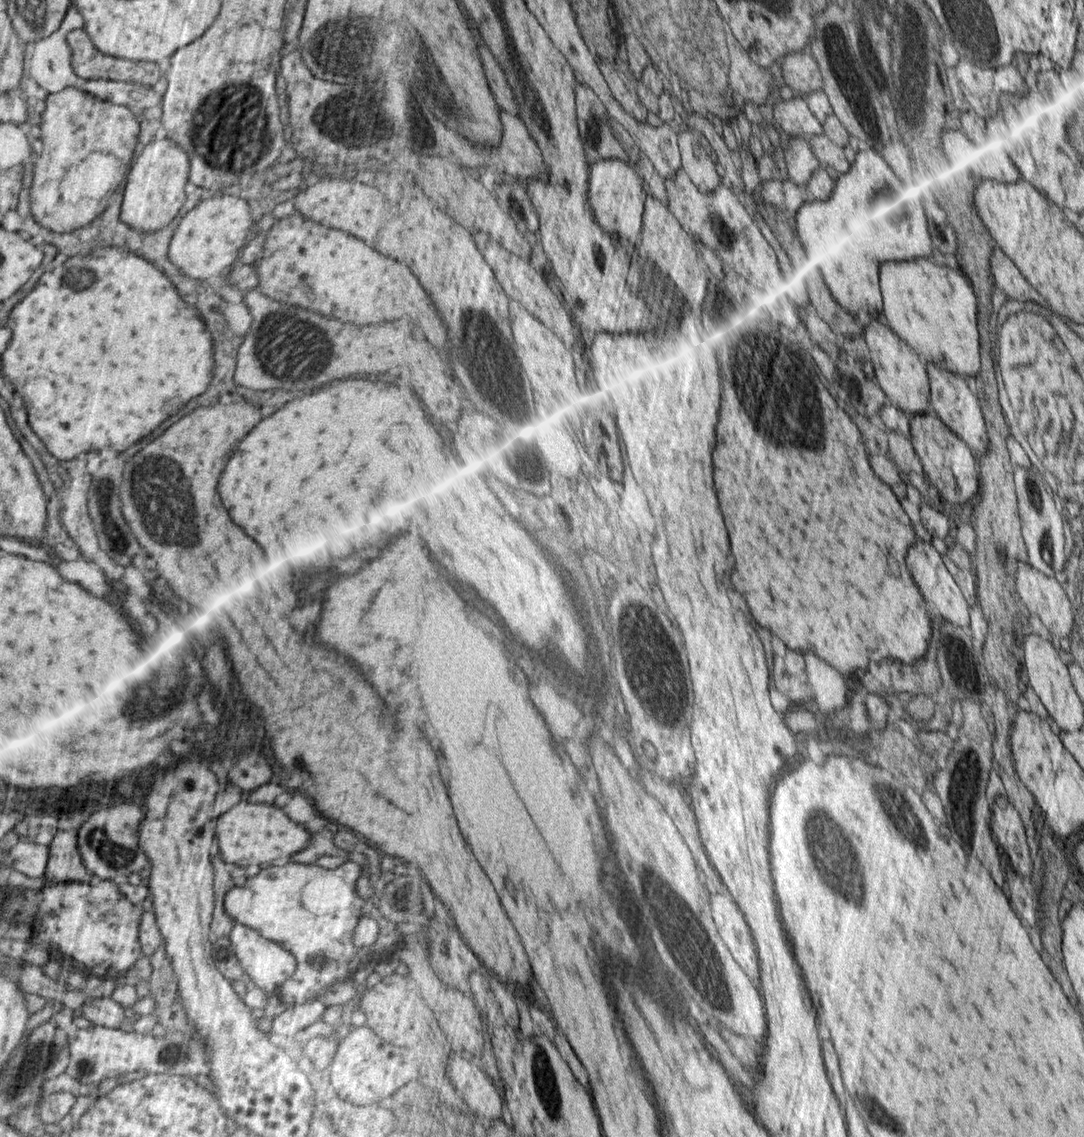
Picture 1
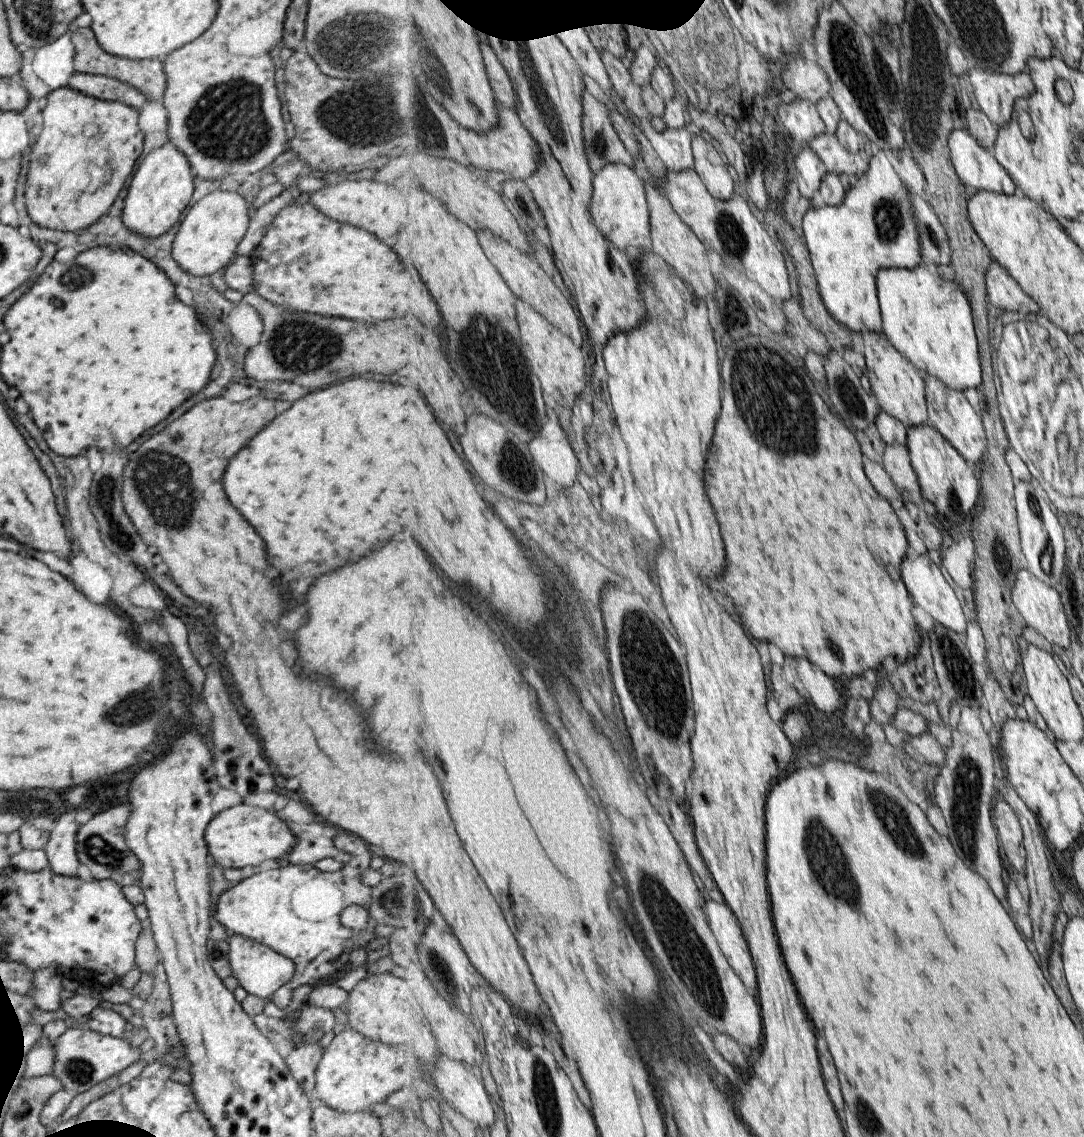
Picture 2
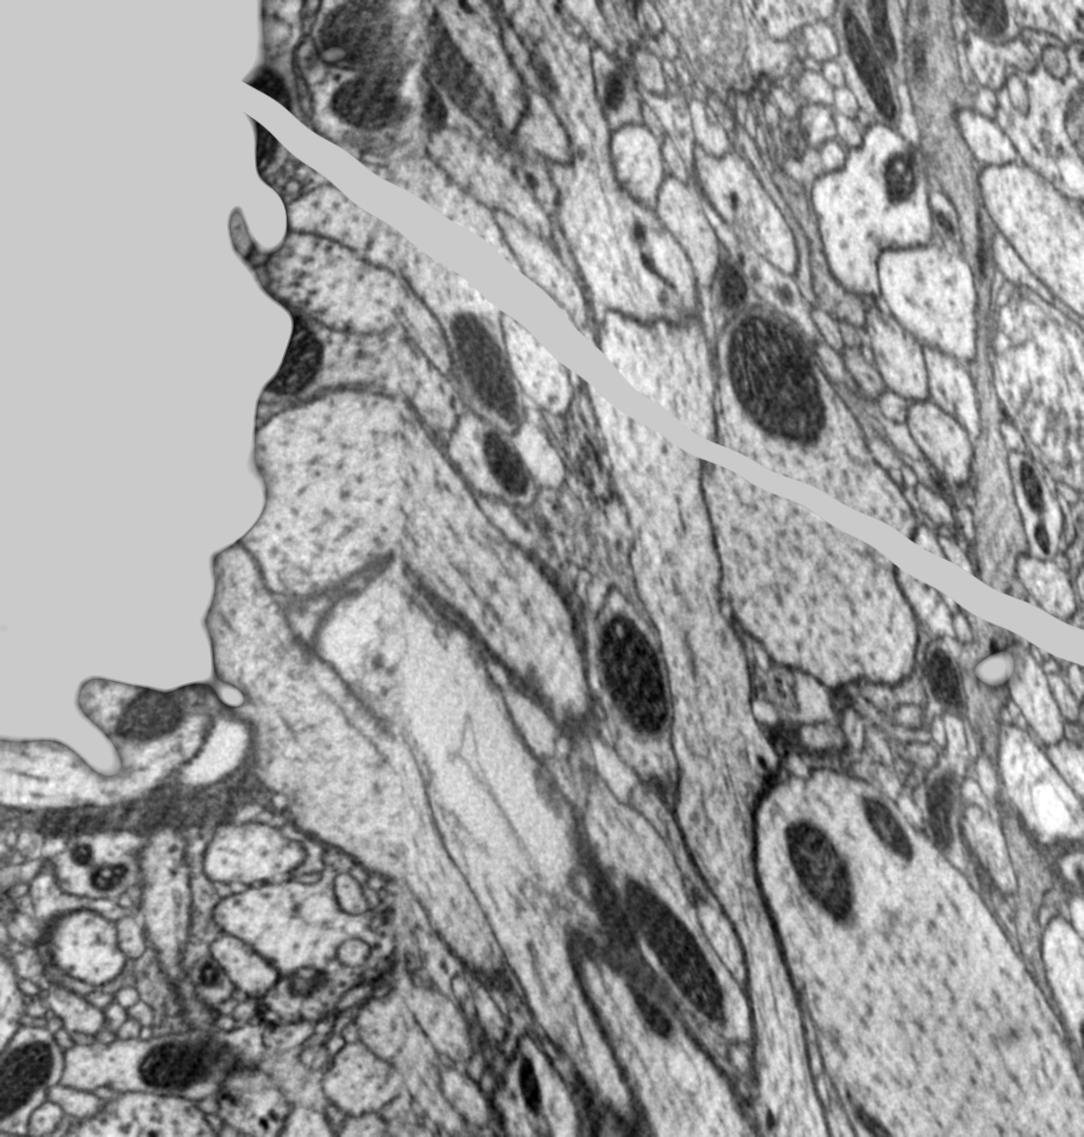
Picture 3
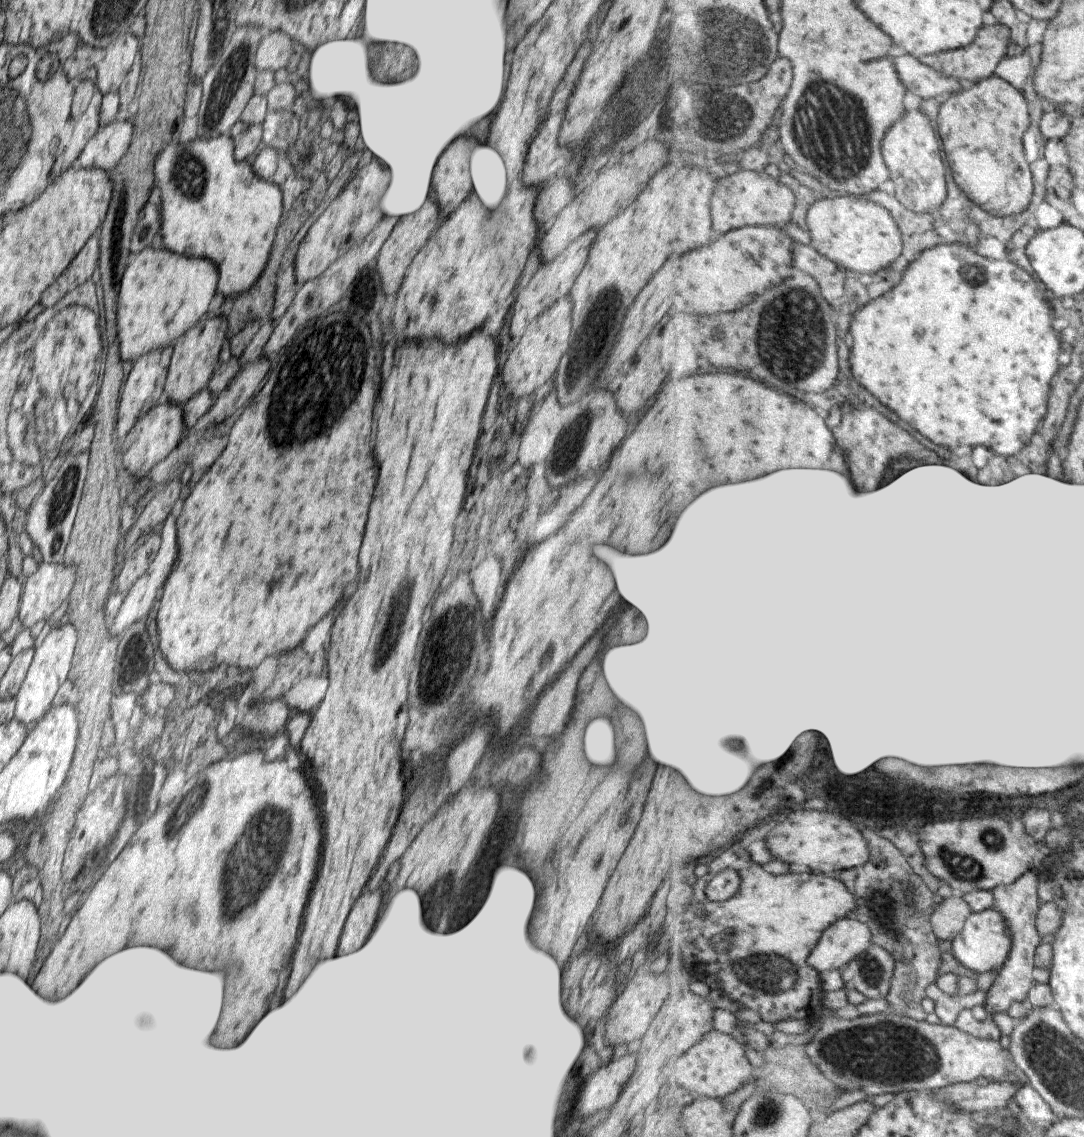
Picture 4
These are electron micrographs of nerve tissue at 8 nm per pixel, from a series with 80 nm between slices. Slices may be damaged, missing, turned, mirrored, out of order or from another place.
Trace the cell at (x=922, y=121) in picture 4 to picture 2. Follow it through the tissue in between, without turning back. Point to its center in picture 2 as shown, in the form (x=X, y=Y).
(x=162, y=188)

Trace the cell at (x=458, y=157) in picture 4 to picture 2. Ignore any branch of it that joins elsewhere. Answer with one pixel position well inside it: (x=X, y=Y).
(x=621, y=207)

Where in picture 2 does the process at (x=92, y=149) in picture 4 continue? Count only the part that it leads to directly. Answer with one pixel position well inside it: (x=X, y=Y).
(x=976, y=166)

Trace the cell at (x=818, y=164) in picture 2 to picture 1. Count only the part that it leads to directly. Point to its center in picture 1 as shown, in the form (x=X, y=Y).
(x=801, y=160)

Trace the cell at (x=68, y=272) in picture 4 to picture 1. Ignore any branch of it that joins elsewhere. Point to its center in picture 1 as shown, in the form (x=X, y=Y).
(x=1008, y=278)

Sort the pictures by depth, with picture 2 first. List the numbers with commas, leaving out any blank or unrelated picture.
2, 1, 3, 4

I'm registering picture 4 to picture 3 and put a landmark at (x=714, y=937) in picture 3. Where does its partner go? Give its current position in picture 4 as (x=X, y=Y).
(x=365, y=930)

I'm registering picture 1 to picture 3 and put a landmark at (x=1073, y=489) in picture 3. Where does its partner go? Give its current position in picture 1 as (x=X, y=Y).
(x=1072, y=496)

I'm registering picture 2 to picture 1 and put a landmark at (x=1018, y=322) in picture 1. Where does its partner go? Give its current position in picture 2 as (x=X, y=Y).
(x=1012, y=325)

